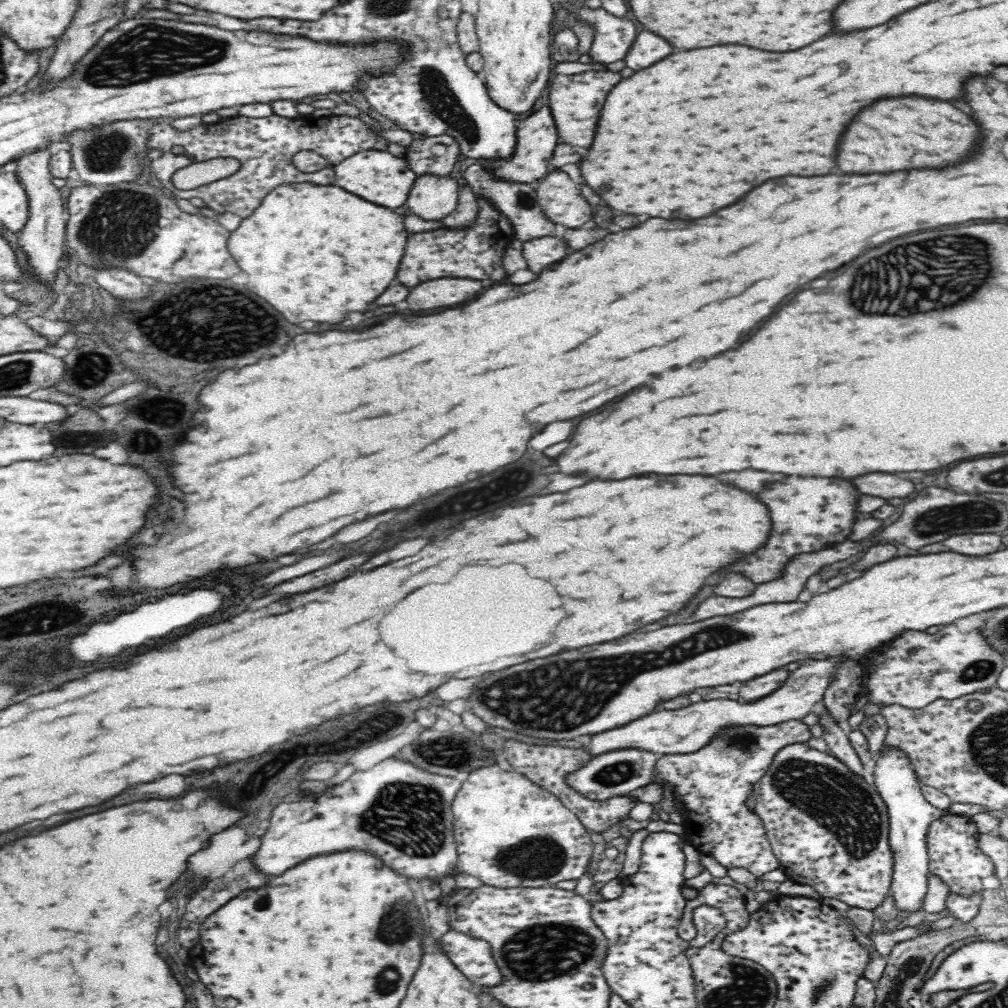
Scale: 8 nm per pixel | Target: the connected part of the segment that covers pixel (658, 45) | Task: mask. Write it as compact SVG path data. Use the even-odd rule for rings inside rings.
M640 32L632 44L632 50L628 50L624 60L628 68L642 70L660 62L668 54L672 54L672 46L664 38L652 32Z

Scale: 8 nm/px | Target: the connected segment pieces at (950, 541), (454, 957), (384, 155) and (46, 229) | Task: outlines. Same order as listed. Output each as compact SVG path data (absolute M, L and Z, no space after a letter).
M961 534L946 538L942 544L958 554L984 556L984 554L992 554L992 552L1000 550L1001 540L1001 534Z
M451 929L441 937L440 949L476 986L500 984L500 970L496 967L488 942Z
M376 149L363 150L360 154L354 154L352 158L346 158L342 164L336 165L335 174L334 184L342 186L344 190L368 202L376 202L378 206L388 206L388 208L400 208L406 204L408 192L417 177L417 174L408 168L403 157Z
M48 148L23 156L17 160L15 170L26 189L29 202L29 217L22 230L18 232L17 242L28 255L37 282L52 282L65 260L64 232L66 232L67 215L64 213L60 189L51 181L53 176L49 169L49 160L52 153L53 151Z

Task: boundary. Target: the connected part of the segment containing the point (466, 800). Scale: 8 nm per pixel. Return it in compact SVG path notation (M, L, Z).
M498 763L478 767L461 782L452 804L454 838L461 872L476 876L482 884L496 888L553 886L562 880L578 879L592 856L590 832L555 795L516 771L502 769Z

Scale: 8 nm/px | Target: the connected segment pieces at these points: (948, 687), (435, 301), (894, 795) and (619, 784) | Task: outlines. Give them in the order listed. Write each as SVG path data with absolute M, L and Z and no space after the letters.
M954 623L938 629L933 634L922 630L904 630L896 634L892 640L884 642L882 646L857 659L862 667L862 672L866 673L864 701L860 701L860 704L868 702L880 708L898 705L909 709L923 709L927 704L940 699L953 701L967 694L992 689L1005 665L1004 657L992 651L992 647L984 641L980 631L975 629L962 633L958 631Z
M462 278L432 280L414 286L406 302L410 310L432 310L442 306L454 306L474 298L478 292L482 292L482 288L484 288L482 282L476 280L462 280Z
M888 749L878 758L874 768L875 787L882 801L888 807L890 817L889 845L894 858L890 896L894 906L901 912L918 912L923 909L927 893L929 855L927 852L927 834L930 826L948 810L939 810L929 804L921 794L922 784L916 779L916 773L900 749Z
M618 748L618 750L610 750L610 752L604 752L604 754L598 754L598 756L592 757L587 765L572 771L565 779L572 788L575 788L588 799L606 800L613 797L622 797L630 795L632 790L636 790L636 788L640 788L640 786L646 786L646 784L650 784L651 782L662 781L662 784L667 783L663 782L663 780L657 776L655 768L658 759L658 754L648 750L640 750L639 748Z

